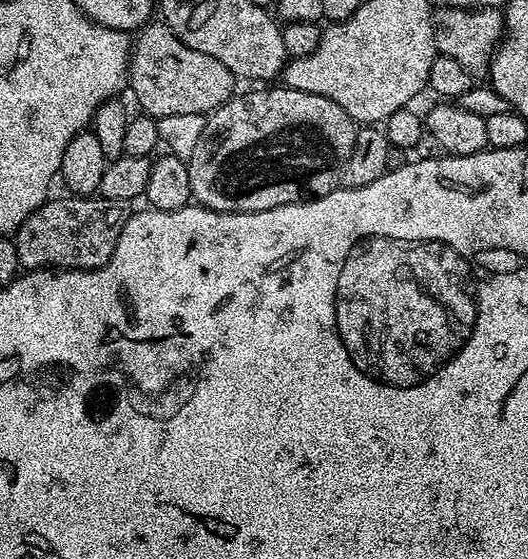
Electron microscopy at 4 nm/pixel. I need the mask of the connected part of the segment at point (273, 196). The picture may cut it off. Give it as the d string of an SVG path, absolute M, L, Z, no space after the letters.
M258 87L255 93L243 97L235 95L206 117L204 135L200 135L196 151L188 158L190 196L205 209L217 213L268 211L272 207L323 197L339 188L344 163L348 163L348 155L356 147L359 126L340 103L332 103L324 95L285 87L270 88L274 87Z

